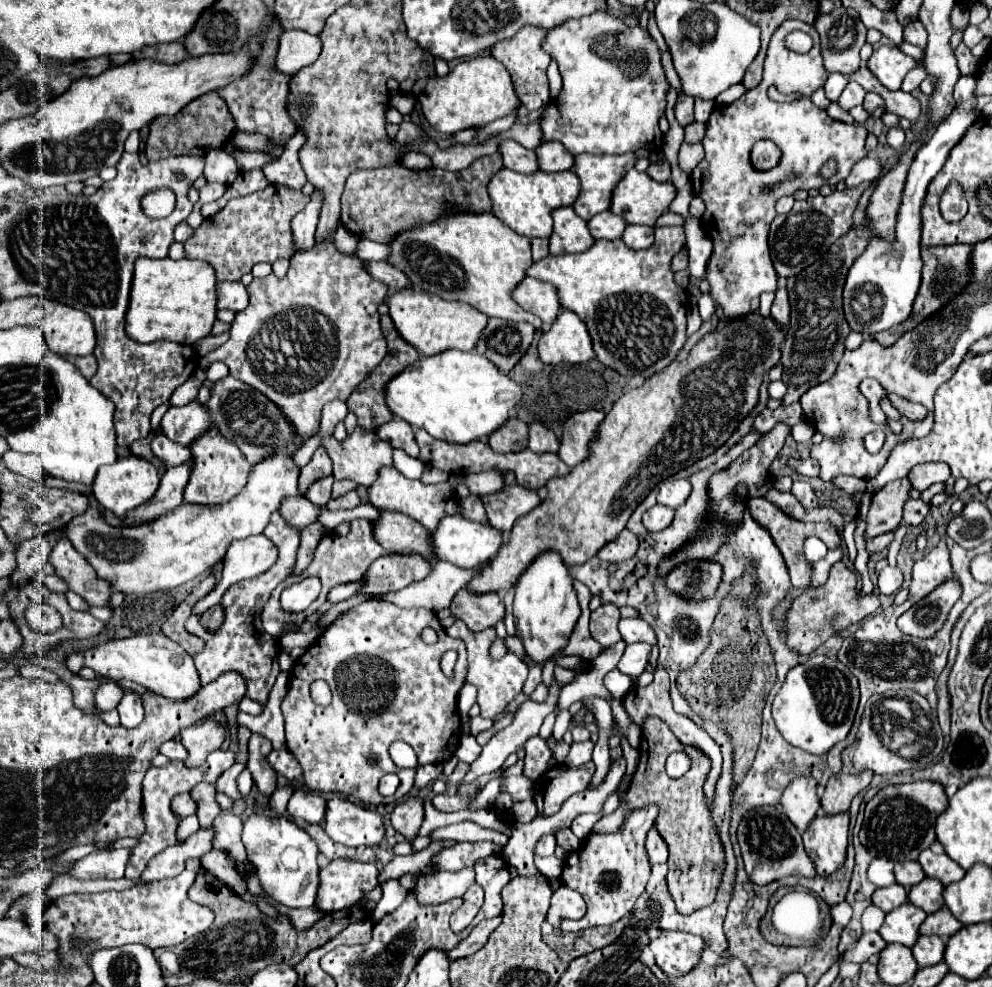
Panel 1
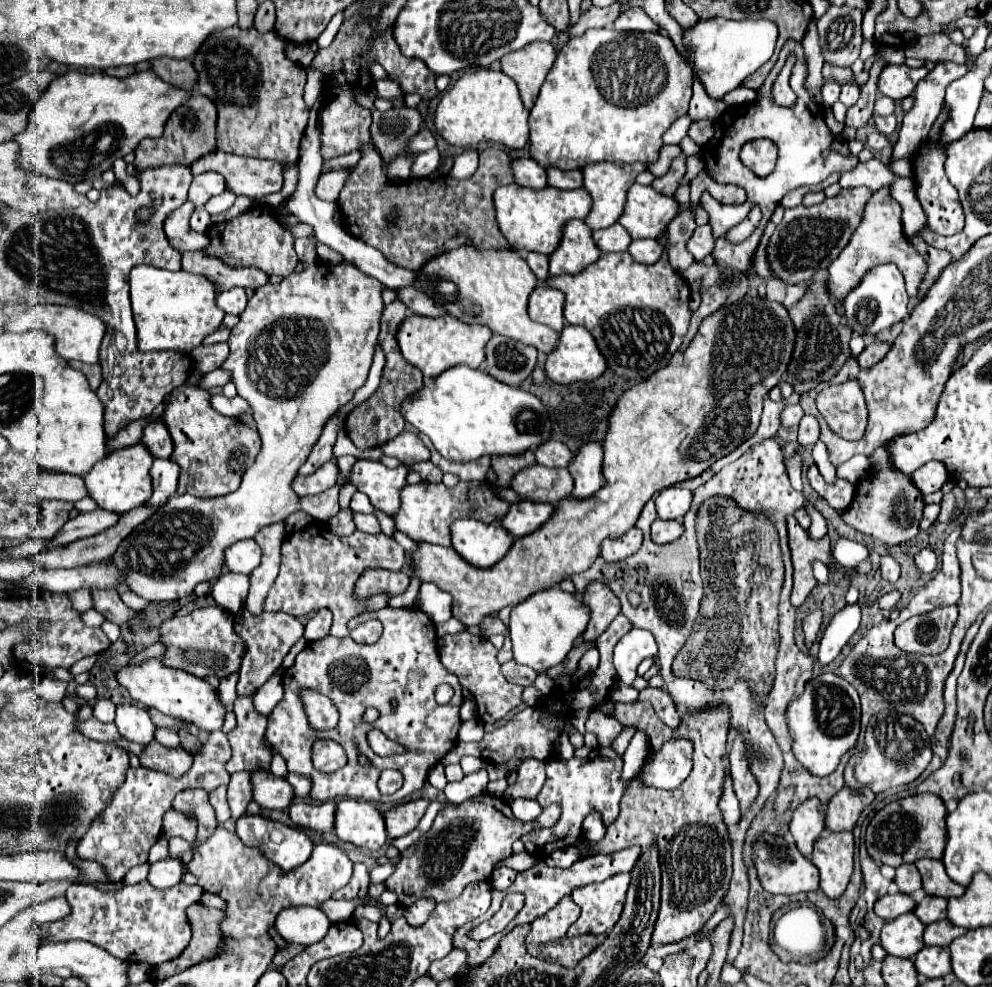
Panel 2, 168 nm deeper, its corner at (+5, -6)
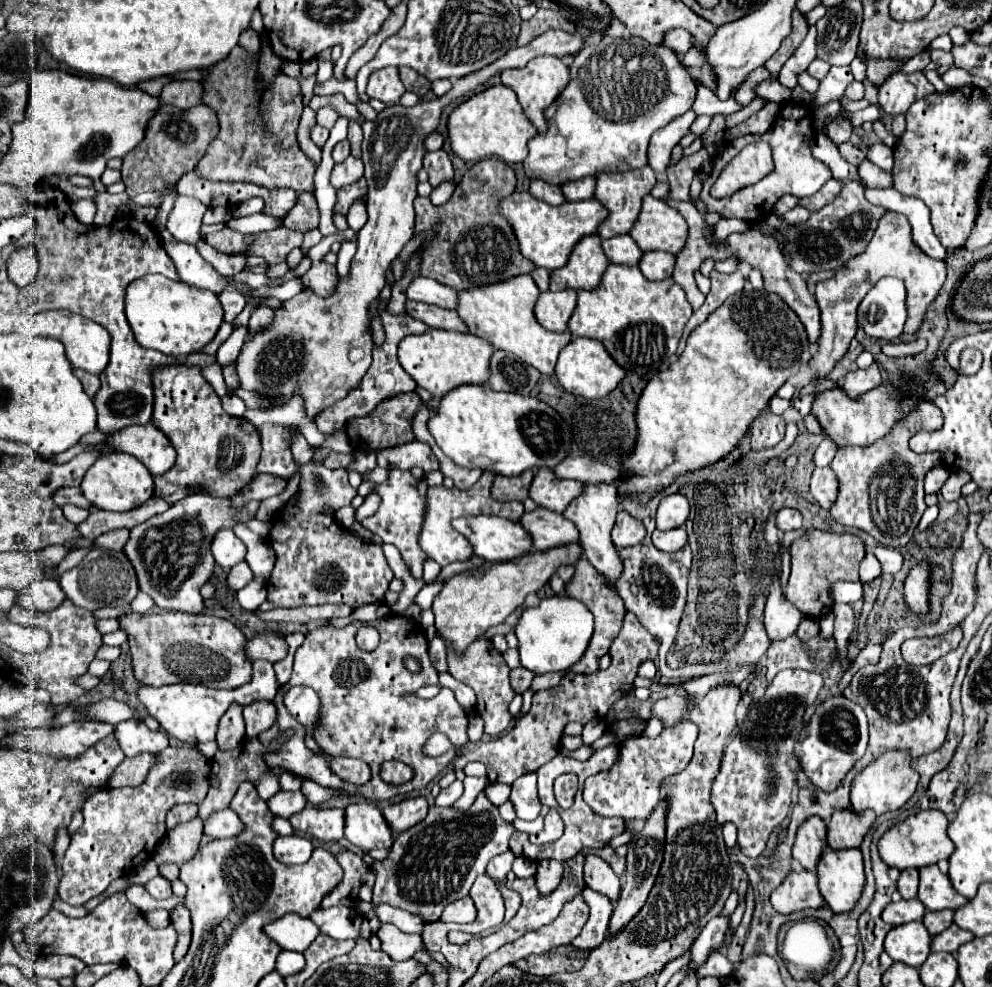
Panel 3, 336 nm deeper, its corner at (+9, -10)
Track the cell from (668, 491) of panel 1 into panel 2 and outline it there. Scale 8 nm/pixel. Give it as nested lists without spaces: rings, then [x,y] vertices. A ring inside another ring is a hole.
[[[670,486],[668,490],[662,490],[656,496],[656,510],[658,510],[660,520],[682,518],[690,510],[690,504],[692,504],[690,490],[682,490],[682,488],[674,488],[674,486]]]

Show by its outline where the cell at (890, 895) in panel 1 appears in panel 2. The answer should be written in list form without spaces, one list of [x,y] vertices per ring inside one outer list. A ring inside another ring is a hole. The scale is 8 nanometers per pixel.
[[[898,892],[898,894],[894,894],[894,896],[890,896],[890,894],[882,896],[882,898],[876,902],[874,912],[876,912],[880,918],[884,918],[884,920],[894,920],[894,918],[906,914],[906,912],[912,912],[914,908],[916,908],[914,898],[908,896],[908,894],[900,894],[900,892]]]

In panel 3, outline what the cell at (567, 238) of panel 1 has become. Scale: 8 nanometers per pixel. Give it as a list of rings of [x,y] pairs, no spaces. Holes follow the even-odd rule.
[[[596,234],[580,238],[574,246],[566,266],[550,272],[550,290],[566,290],[566,288],[594,288],[600,282],[602,270],[608,266],[608,258],[602,254],[600,238]]]

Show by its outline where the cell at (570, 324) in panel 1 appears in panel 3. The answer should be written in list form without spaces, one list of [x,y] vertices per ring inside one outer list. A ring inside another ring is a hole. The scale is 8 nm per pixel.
[[[572,338],[558,356],[554,376],[558,378],[558,384],[566,392],[594,400],[594,398],[604,398],[608,392],[612,392],[618,386],[618,382],[624,378],[624,370],[610,358],[610,354],[604,350],[600,342],[590,338]]]

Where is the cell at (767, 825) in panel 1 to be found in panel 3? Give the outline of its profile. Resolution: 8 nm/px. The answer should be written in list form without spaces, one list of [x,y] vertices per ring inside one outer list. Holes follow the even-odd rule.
[[[790,870],[784,882],[770,894],[772,906],[782,914],[792,914],[804,908],[820,908],[824,898],[820,898],[816,874],[810,870]]]

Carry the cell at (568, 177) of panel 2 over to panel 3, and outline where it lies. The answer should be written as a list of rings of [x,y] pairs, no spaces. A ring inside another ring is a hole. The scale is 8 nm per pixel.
[[[580,178],[562,184],[562,194],[566,200],[586,200],[594,196],[594,178]]]

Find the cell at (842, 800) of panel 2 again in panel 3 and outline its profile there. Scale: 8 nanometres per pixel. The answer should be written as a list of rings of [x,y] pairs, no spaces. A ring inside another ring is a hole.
[[[850,808],[836,810],[828,822],[828,844],[834,850],[858,848],[864,834],[872,828],[876,814],[872,810],[854,812]]]

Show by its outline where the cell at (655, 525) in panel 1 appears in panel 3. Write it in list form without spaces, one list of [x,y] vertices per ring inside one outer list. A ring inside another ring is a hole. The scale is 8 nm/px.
[[[674,528],[674,530],[666,530],[666,532],[654,530],[652,532],[652,542],[658,550],[676,552],[686,544],[686,530],[684,528]]]

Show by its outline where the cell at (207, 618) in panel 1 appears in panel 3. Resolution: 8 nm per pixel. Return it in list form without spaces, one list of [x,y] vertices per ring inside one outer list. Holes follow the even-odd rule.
[[[184,612],[136,614],[118,618],[120,630],[128,634],[134,676],[140,684],[204,684],[208,688],[238,688],[252,678],[252,664],[244,658],[244,634],[224,618]]]

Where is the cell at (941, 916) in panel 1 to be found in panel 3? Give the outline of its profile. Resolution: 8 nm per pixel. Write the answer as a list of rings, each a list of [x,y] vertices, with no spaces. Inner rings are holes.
[[[952,924],[942,934],[932,936],[932,952],[950,952],[950,954],[954,954],[960,944],[964,944],[972,938],[974,938],[972,932],[960,930],[956,924]]]

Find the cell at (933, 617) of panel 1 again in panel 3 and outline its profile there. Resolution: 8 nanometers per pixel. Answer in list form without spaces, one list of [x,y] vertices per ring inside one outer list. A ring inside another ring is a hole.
[[[956,626],[934,638],[910,638],[902,644],[900,650],[902,658],[908,664],[932,664],[934,660],[954,650],[960,640],[962,640],[962,628]]]

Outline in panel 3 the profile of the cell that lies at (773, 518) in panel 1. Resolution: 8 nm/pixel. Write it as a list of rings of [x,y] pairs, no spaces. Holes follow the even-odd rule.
[[[808,530],[806,538],[796,538],[792,542],[790,556],[792,556],[792,574],[784,590],[784,596],[806,616],[820,618],[822,614],[828,614],[832,608],[832,600],[828,594],[828,586],[832,584],[832,580],[850,580],[850,582],[860,580],[858,566],[860,560],[864,558],[864,544],[862,540],[850,534]]]

